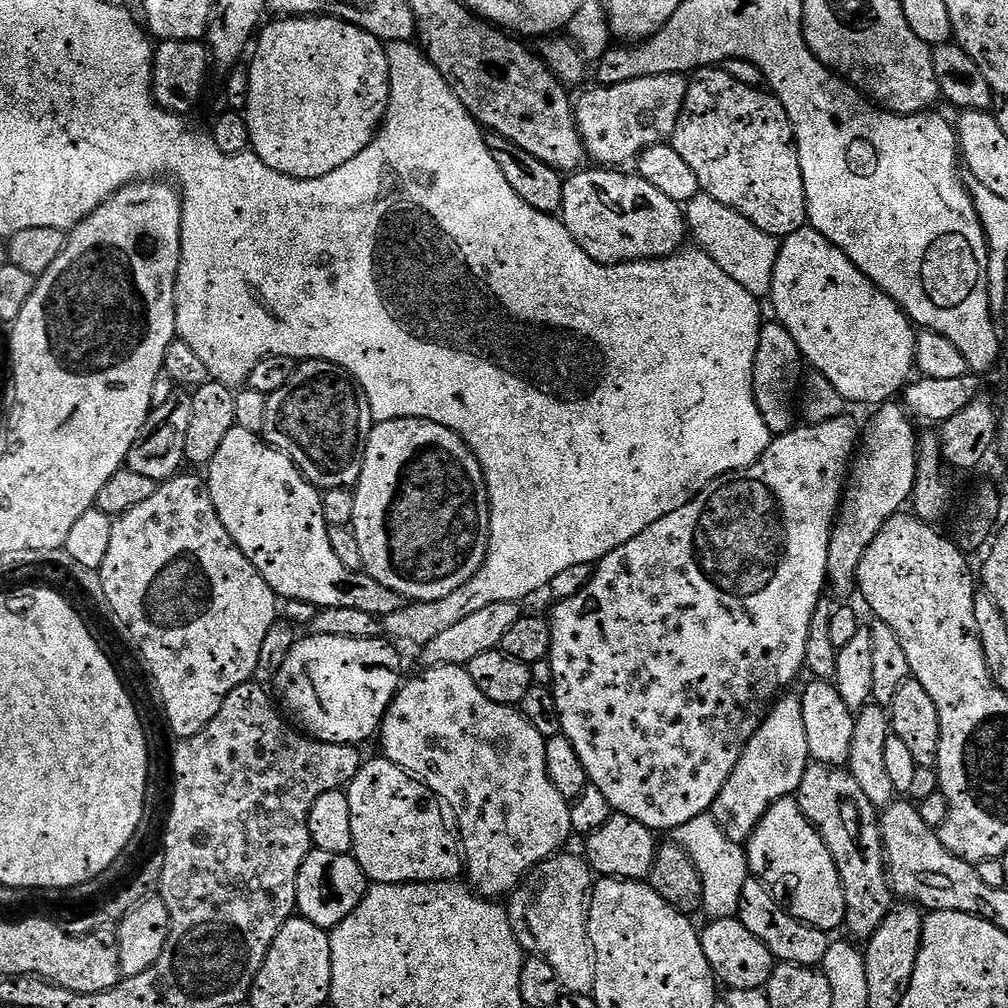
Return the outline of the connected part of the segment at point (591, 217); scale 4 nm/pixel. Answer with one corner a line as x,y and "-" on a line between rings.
577,170
564,181
564,206
562,219
568,227
568,233
576,239
578,246
590,254
599,264
614,264
629,260
650,260
671,256
685,243
686,216
681,205
676,204
662,190
654,190
638,174
632,176
628,170
596,170
584,172

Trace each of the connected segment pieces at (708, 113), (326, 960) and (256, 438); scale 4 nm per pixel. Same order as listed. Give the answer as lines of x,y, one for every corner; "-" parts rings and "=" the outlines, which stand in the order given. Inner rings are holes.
720,66
699,69
694,79
689,83
684,113
670,143
686,161
686,166
698,174
698,182
704,180
703,184
708,184
708,192
716,192
718,202
728,200
728,184
736,184
736,188
740,188
740,204
748,204
748,196
756,200
756,192
764,188
760,180
764,180
768,172
772,172
772,176
788,176
788,180
784,180
784,188
796,188
796,184
804,183
802,170
796,172
800,151
796,149
792,120
771,91
742,86
738,78
730,78
730,74
=
296,914
292,919
287,920
282,926
282,930
278,930
278,934
274,938
274,942
270,946
270,950
266,954
266,962
262,962
262,970
258,970
258,978
254,982
252,988
264,988
264,986
270,986
270,988
332,988
332,955
330,954
330,935
325,929
314,926
314,922
304,919
303,916
=
239,427
232,428
226,434
222,446
218,446
218,454
206,465
206,483
208,493
214,502
214,510
218,510
218,518
222,518
222,526
234,538
234,542
250,558
250,562
266,578
266,582
284,600
302,600
305,604
315,604
317,609
332,608
339,602
342,606
354,606
354,610
366,610
366,614
374,614
381,618
389,616
404,607
406,600
403,596
382,586
373,576
361,570
344,572
344,589
336,596
336,572
338,565
334,558
334,550
328,537
329,525
324,523
321,514
321,493
304,477
303,472
296,467
295,459
276,448
271,448
259,435
-
304,544
312,548
304,552

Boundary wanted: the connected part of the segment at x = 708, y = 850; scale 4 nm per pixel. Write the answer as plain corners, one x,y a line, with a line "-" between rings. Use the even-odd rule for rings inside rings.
705,814
682,822
682,826
671,829
671,839
682,845
690,854
698,874
702,878
703,915
708,920
730,920
740,911
742,886
750,879
748,854
744,844
735,844
726,834
722,834
715,816

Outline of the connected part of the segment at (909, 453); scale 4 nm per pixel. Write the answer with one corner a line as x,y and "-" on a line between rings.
889,402
879,405
875,409
872,421
868,424
868,429
863,429
862,443
854,456
854,463
850,468
850,475
846,480
843,497
840,501
840,510
835,524
832,525
832,537
830,538
830,550
828,551
828,580
836,583
837,588
842,592
853,591
856,578
856,568
862,562
862,554
866,550
877,534
882,530
882,526
891,516
897,515
901,511
903,504
907,505
912,498
912,491
916,485
916,458
918,455
918,431
913,417
899,403

